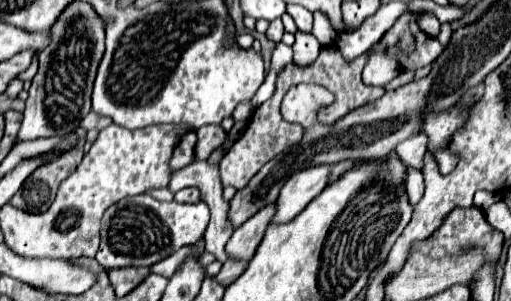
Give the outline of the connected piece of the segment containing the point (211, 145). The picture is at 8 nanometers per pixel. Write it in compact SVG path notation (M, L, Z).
M212 124L198 128L198 144L196 144L196 160L208 160L208 156L220 148L226 142L228 134L222 130L222 126Z

